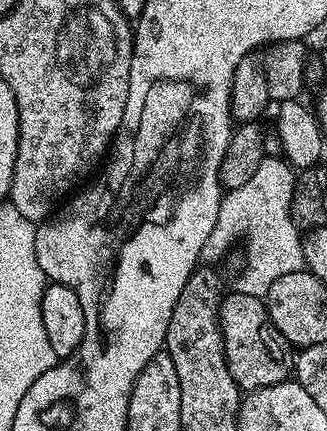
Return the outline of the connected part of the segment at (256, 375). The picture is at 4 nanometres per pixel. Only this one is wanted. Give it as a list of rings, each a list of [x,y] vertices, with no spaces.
[[[238,291],[231,293],[230,297],[229,294],[222,296],[219,316],[225,338],[225,358],[229,364],[231,379],[235,379],[237,388],[252,391],[290,380],[291,362],[295,353],[289,342],[282,338],[279,330],[271,323],[264,300]]]

